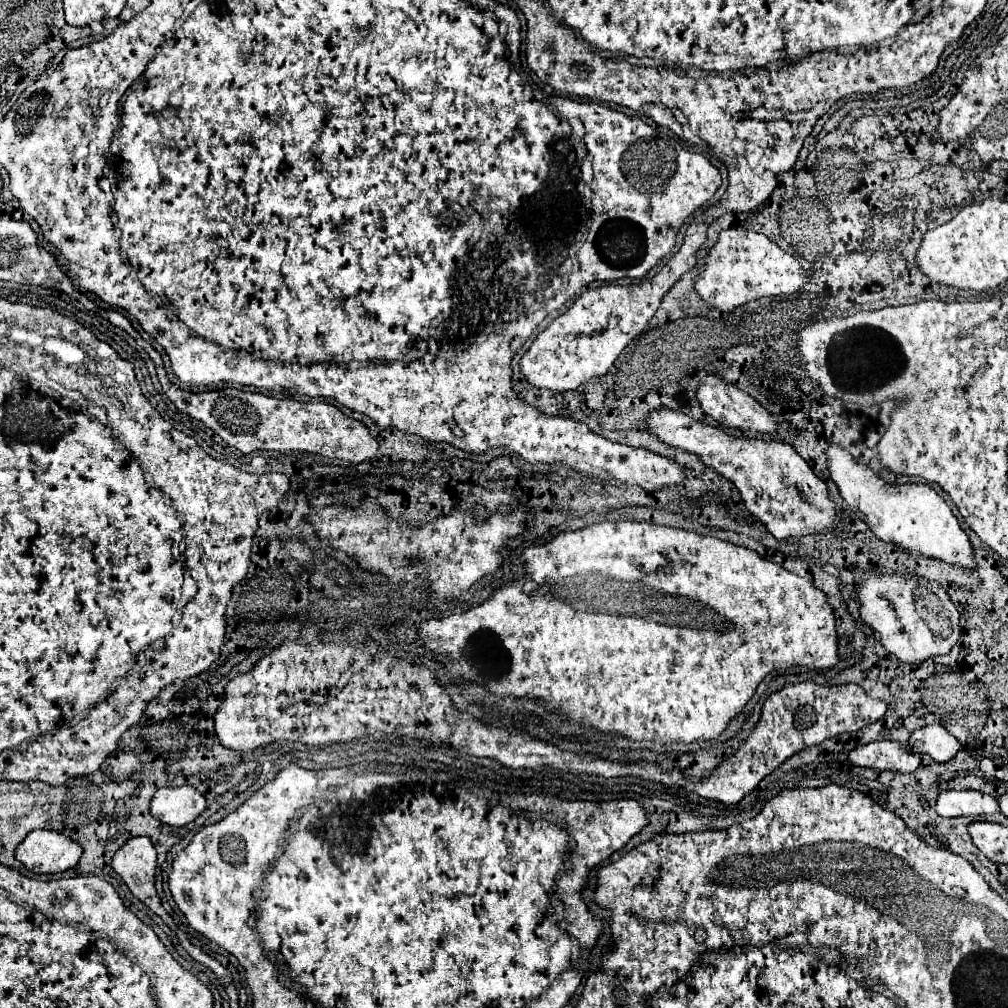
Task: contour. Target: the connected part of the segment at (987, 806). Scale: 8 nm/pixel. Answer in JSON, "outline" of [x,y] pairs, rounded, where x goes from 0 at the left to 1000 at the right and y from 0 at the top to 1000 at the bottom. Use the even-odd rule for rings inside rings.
{"outline":[[[937,784],[931,790],[929,804],[937,812],[946,810],[974,810],[992,806],[988,792],[966,784]]]}

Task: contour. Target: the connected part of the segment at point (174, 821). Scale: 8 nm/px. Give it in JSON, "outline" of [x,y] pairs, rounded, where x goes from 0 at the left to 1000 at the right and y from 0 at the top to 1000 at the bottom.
{"outline":[[[190,780],[159,782],[151,792],[149,806],[163,817],[185,819],[204,804],[204,792]]]}

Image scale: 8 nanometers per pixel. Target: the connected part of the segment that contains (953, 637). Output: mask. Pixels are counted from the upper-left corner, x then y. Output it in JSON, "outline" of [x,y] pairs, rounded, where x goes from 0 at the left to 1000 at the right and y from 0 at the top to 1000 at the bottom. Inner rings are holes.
{"outline":[[[857,569],[855,579],[851,579],[851,591],[853,591],[853,611],[855,615],[865,621],[873,629],[875,641],[887,649],[897,659],[915,659],[917,655],[925,651],[937,651],[944,645],[944,641],[952,633],[952,609],[948,601],[942,597],[938,585],[931,579],[923,581],[911,581],[913,573],[901,573],[893,569]]]}

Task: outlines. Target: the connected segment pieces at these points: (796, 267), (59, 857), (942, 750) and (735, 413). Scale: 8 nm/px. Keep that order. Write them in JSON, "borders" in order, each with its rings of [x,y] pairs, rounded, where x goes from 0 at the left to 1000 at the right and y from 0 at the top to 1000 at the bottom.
{"borders":[[[[724,226],[712,232],[712,240],[698,256],[698,266],[688,276],[692,294],[714,310],[726,310],[752,296],[774,296],[780,292],[796,292],[798,282],[804,278],[796,262],[778,250],[762,234],[742,228]]],[[[32,823],[16,841],[16,851],[36,867],[56,867],[77,857],[81,839],[77,833],[52,823]]],[[[921,718],[917,722],[911,722],[903,730],[901,738],[907,746],[921,748],[929,756],[940,756],[952,744],[952,736],[935,718]]],[[[704,371],[702,375],[698,375],[698,379],[694,381],[692,385],[692,397],[694,397],[694,403],[696,407],[706,413],[712,421],[716,423],[724,423],[724,425],[732,425],[732,427],[746,427],[746,429],[762,429],[762,431],[768,431],[774,421],[778,421],[778,413],[770,413],[770,411],[764,411],[758,403],[754,403],[746,393],[742,393],[740,389],[732,387],[730,383],[722,383],[712,371]]]]}

